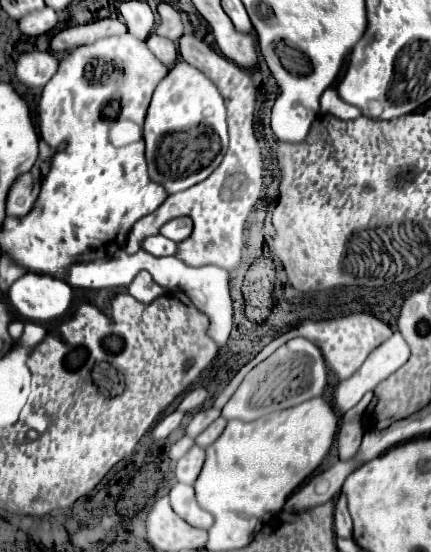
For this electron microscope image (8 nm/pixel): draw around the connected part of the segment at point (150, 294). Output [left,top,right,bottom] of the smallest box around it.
[128,273,168,303]

